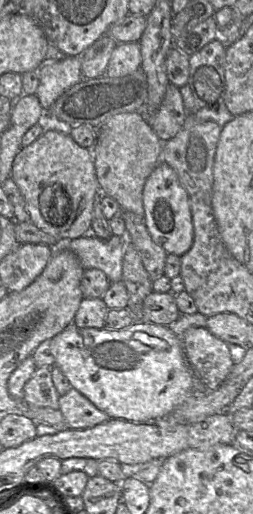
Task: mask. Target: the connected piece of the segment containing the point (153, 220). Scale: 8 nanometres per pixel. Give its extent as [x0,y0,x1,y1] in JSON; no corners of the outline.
[143,161,194,257]

